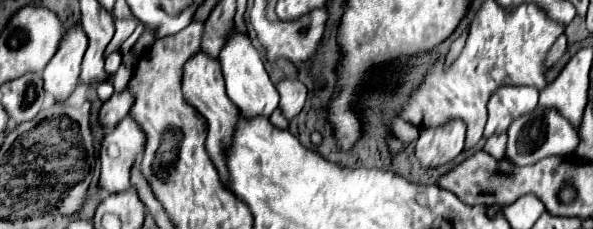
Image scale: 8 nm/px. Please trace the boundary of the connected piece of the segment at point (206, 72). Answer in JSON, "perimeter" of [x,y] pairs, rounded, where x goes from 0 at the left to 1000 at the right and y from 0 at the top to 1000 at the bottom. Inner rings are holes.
{"perimeter":[[[336,223],[329,231],[309,293],[309,336],[305,336],[305,380],[309,380],[309,424],[315,450],[322,450],[332,485],[339,485],[339,511],[349,528],[349,616],[346,616],[346,651],[359,703],[359,721],[369,747],[369,773],[376,782],[376,799],[383,808],[383,729],[376,703],[376,642],[386,633],[390,616],[390,581],[396,563],[396,528],[400,528],[400,467],[386,441],[386,424],[379,415],[379,362],[376,362],[376,319],[373,319],[373,284],[366,275],[366,258],[352,249],[349,231]]]}

